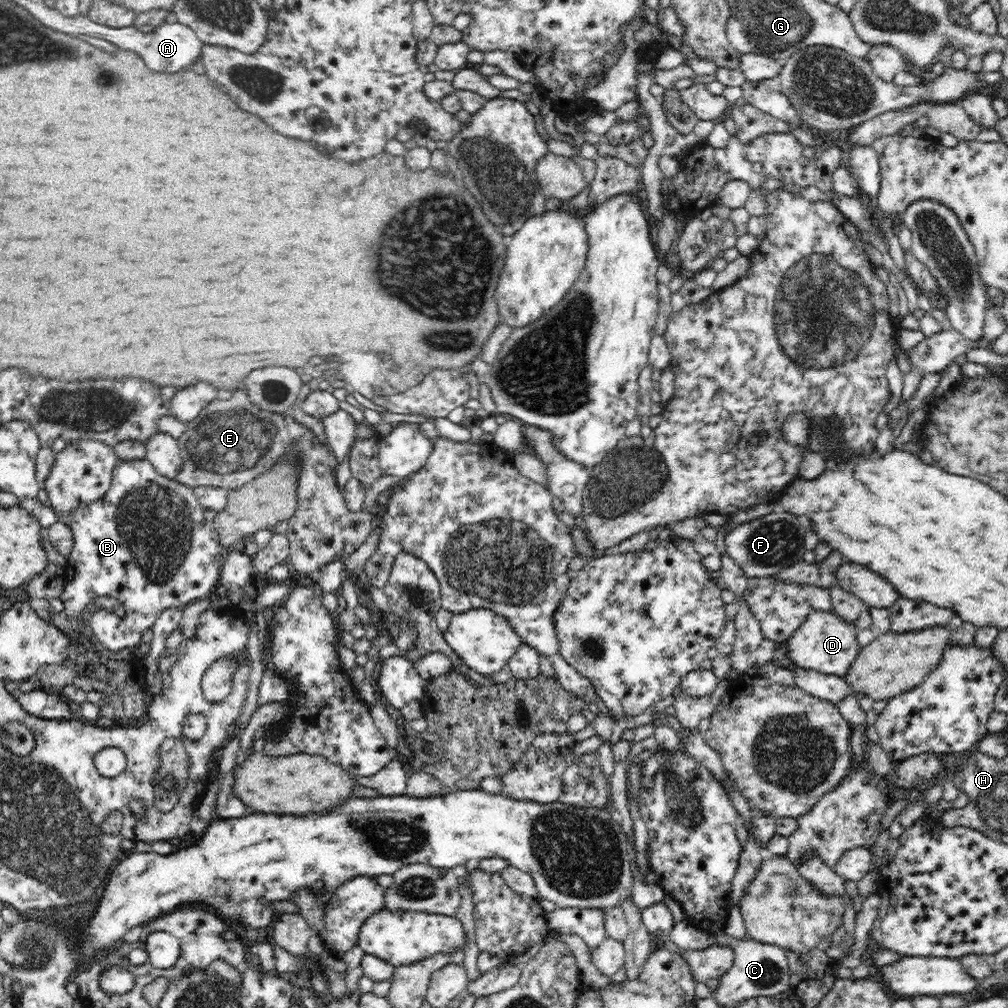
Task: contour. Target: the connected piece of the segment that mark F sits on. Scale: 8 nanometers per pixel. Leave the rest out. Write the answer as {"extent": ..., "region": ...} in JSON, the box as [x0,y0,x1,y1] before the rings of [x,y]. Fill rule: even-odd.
{"extent":[725,509,808,579],"region":[[[777,509],[751,522],[735,525],[725,536],[726,552],[742,567],[748,579],[777,575],[786,567],[804,562],[808,520],[802,514],[790,514]]]}

